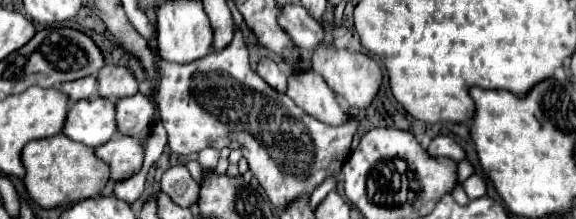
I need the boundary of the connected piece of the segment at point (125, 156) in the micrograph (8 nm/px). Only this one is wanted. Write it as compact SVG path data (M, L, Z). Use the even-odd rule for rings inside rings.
M116 135L112 141L98 147L96 155L110 165L110 177L114 181L124 181L142 169L144 143L138 137Z

